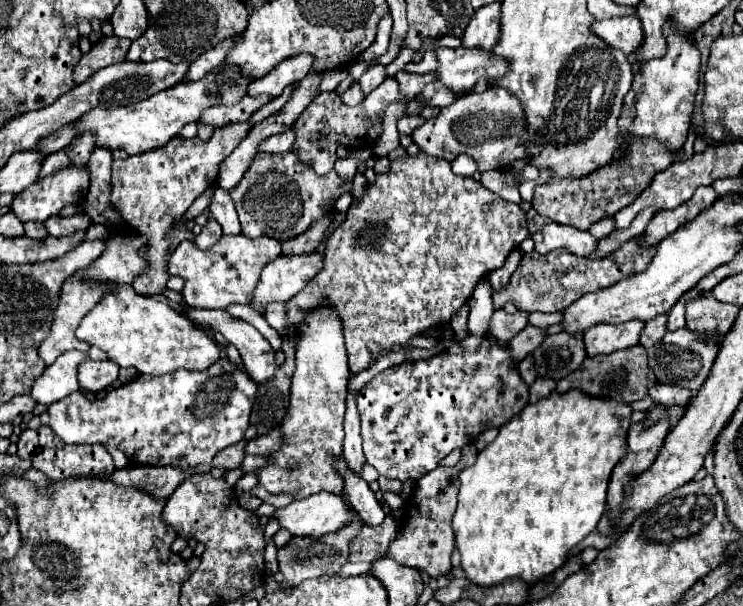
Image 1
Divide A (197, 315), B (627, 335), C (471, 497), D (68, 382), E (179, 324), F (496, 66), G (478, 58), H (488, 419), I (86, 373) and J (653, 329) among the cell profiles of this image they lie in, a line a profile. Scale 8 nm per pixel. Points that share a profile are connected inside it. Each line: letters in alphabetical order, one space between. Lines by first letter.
A
B
C
D
E
F G
H
I
J

